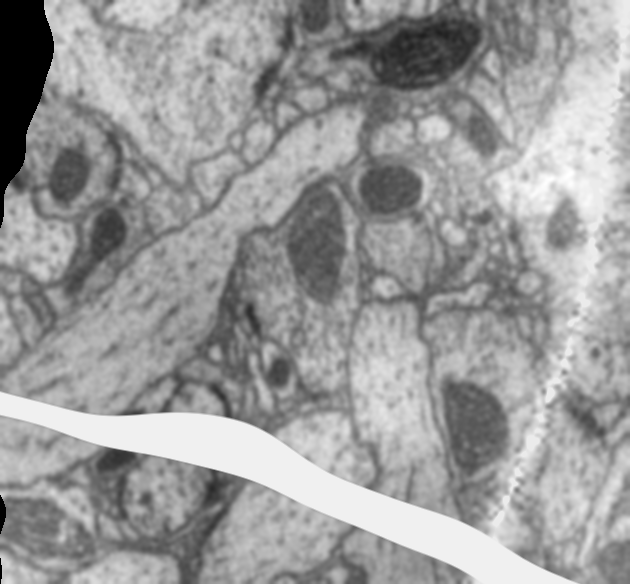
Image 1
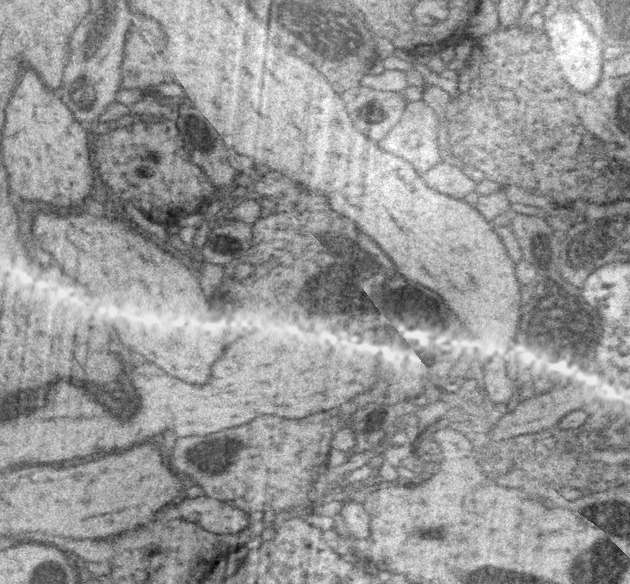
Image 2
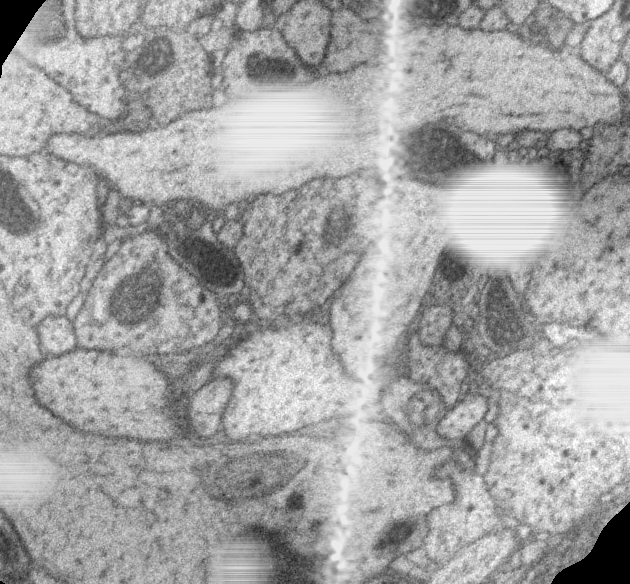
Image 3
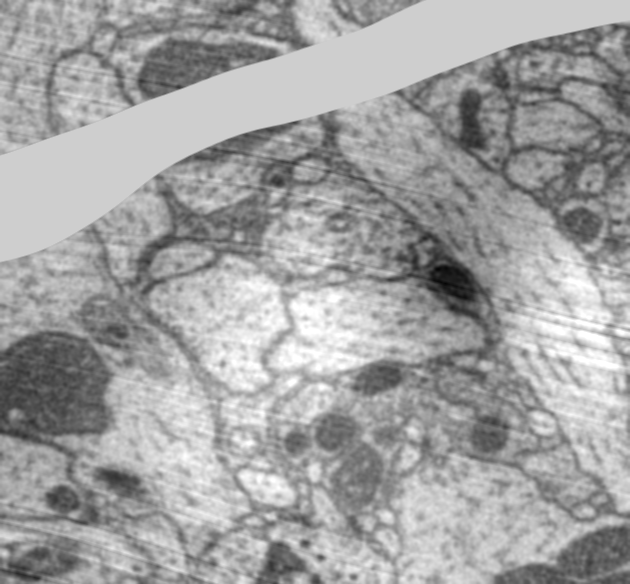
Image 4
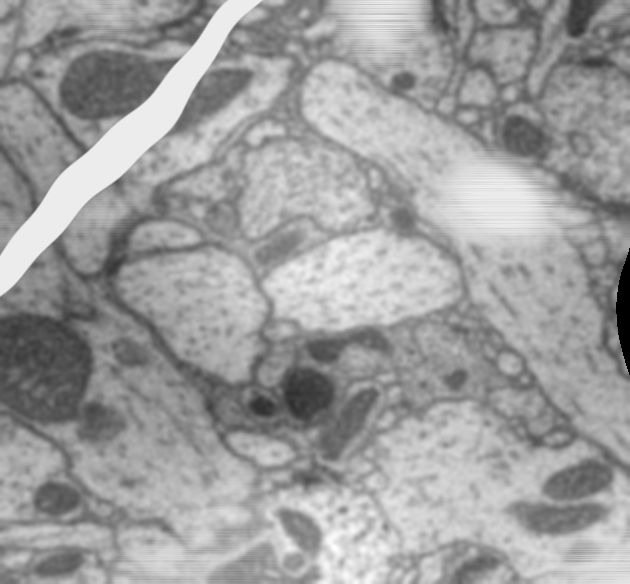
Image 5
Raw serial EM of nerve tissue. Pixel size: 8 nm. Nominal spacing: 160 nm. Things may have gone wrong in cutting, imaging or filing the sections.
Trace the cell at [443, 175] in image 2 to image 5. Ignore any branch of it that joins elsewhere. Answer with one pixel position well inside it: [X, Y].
[478, 89]

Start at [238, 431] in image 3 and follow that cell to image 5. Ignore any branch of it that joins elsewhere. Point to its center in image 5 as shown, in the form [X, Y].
[203, 298]

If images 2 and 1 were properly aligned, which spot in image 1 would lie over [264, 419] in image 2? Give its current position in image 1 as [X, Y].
[437, 378]

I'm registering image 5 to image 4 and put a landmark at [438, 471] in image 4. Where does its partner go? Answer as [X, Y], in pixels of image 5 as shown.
[414, 414]

